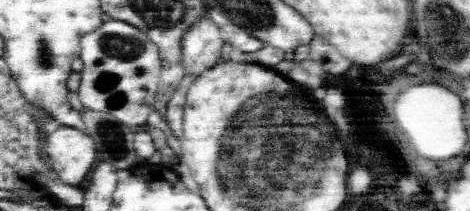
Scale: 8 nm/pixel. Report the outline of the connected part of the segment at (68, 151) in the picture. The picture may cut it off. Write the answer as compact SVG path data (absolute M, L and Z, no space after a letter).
M62 126L48 134L46 152L62 184L84 188L98 164L94 140L82 130Z

